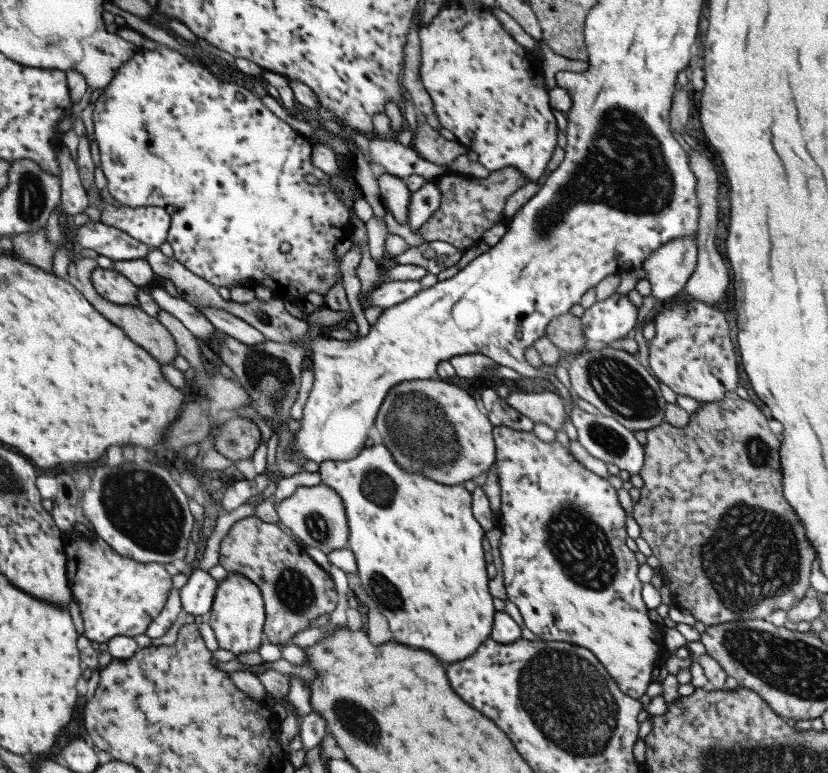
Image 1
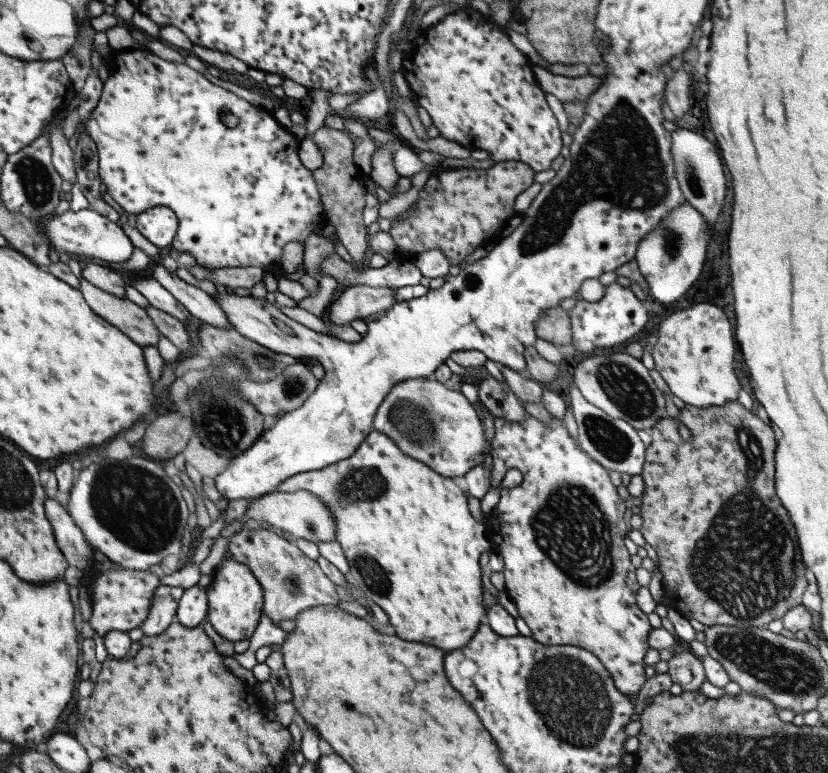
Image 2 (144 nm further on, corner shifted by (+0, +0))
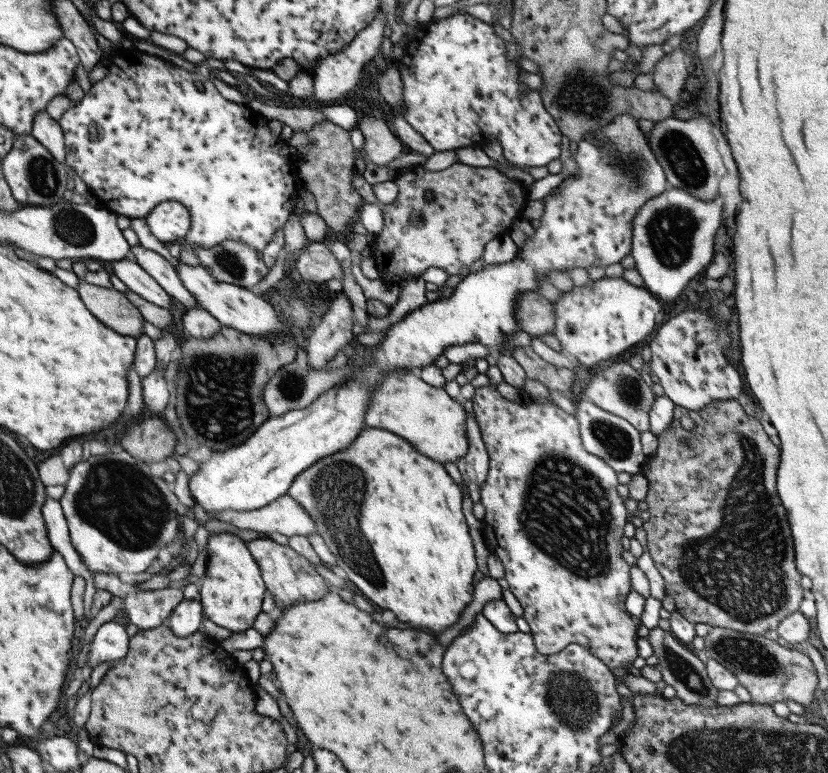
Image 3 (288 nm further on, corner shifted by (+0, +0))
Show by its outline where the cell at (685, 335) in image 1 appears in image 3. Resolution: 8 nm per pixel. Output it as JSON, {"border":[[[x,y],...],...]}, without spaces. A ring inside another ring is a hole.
{"border":[[[687,310],[669,318],[649,342],[649,368],[659,380],[665,396],[687,410],[703,410],[707,404],[737,400],[741,390],[739,374],[727,364],[725,354],[731,350],[731,336],[709,316],[709,310]]]}

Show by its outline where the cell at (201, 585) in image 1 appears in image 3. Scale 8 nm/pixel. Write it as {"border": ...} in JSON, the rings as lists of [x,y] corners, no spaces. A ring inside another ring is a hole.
{"border":[[[193,598],[193,600],[181,600],[173,608],[173,612],[171,612],[165,626],[171,628],[175,636],[189,636],[189,634],[197,632],[199,624],[203,620],[205,620],[203,606],[201,606],[201,602],[197,598]]]}

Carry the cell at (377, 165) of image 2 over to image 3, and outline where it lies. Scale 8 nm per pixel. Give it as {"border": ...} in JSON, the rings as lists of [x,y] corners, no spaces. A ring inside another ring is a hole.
{"border":[[[363,116],[359,118],[359,126],[363,132],[365,144],[361,146],[361,154],[369,158],[375,166],[381,168],[393,168],[395,160],[403,156],[403,142],[393,136],[385,124],[385,120],[377,120],[373,116]]]}

